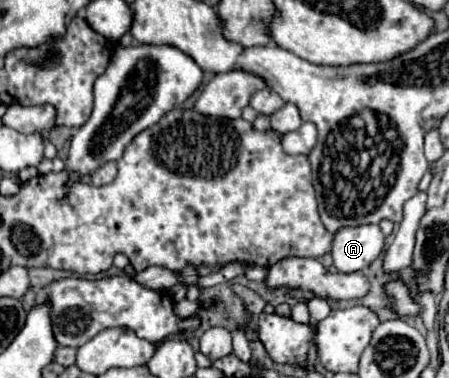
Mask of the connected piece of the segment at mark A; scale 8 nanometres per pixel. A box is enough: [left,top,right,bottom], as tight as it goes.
[331,224,385,272]

